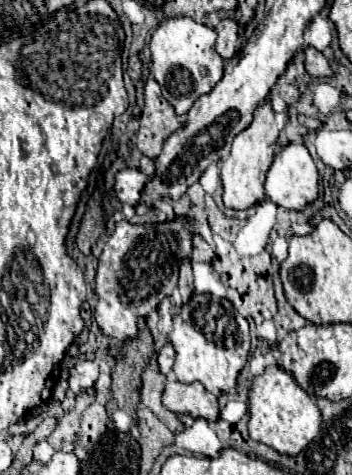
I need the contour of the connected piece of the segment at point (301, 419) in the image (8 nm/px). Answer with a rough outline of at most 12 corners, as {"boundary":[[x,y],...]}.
{"boundary":[[290,373],[250,379],[248,433],[298,455],[322,423]]}

